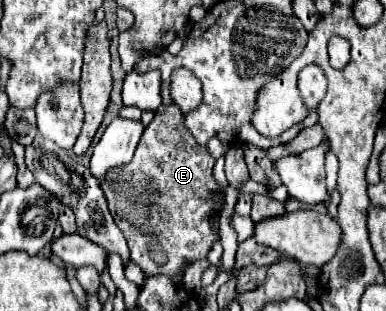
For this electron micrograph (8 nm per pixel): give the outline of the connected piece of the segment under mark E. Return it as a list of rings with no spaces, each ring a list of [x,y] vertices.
[[[162,105],[146,127],[134,159],[128,165],[108,171],[106,179],[100,183],[108,209],[128,241],[132,261],[138,263],[148,277],[178,275],[184,263],[204,259],[218,239],[214,221],[220,209],[214,201],[214,193],[224,199],[226,189],[214,181],[214,163],[216,159],[208,149],[200,147],[184,127],[180,107]]]

